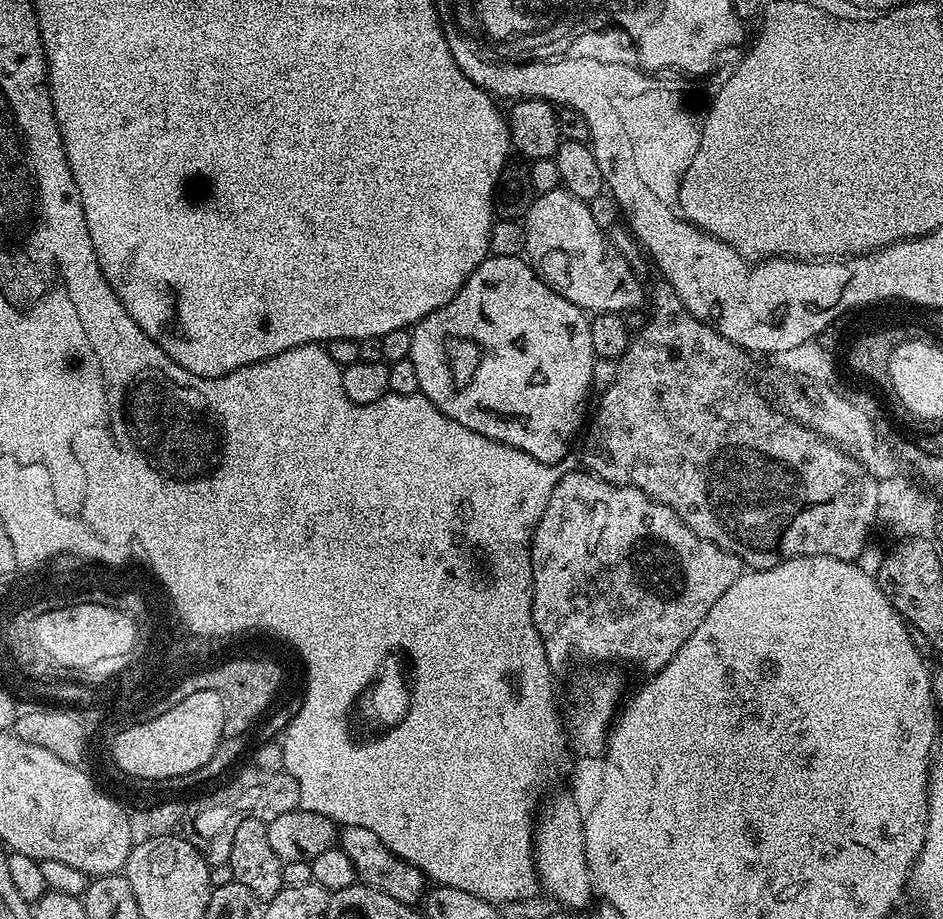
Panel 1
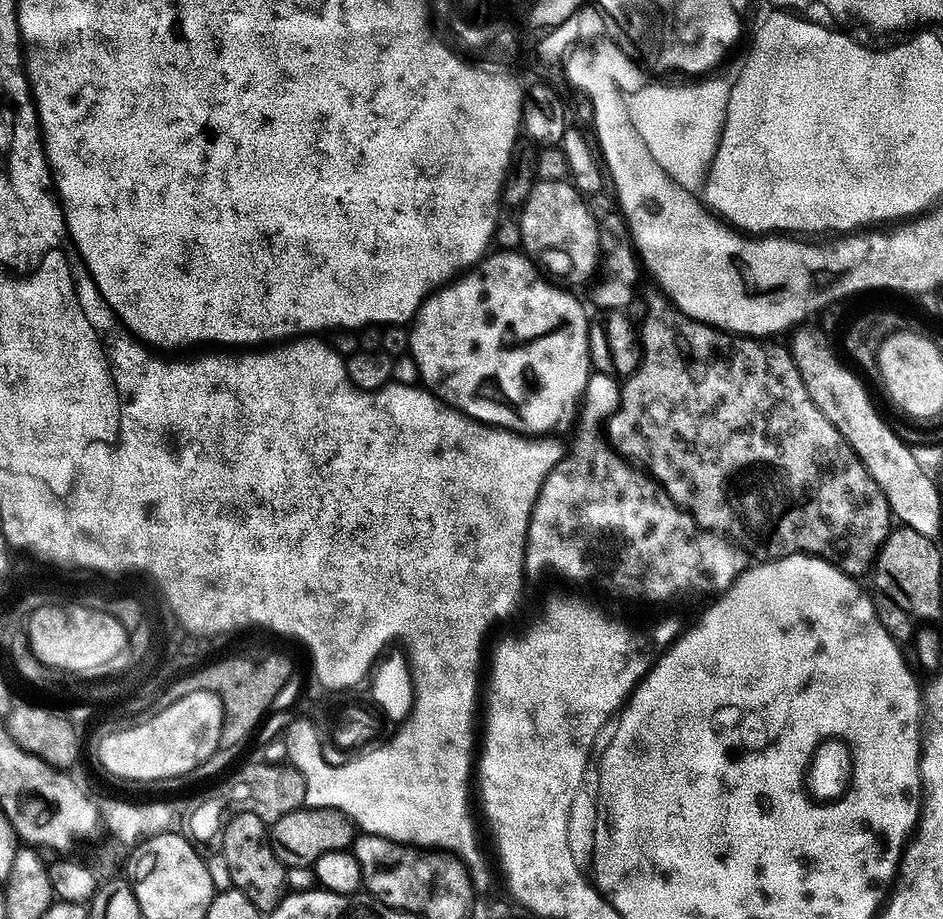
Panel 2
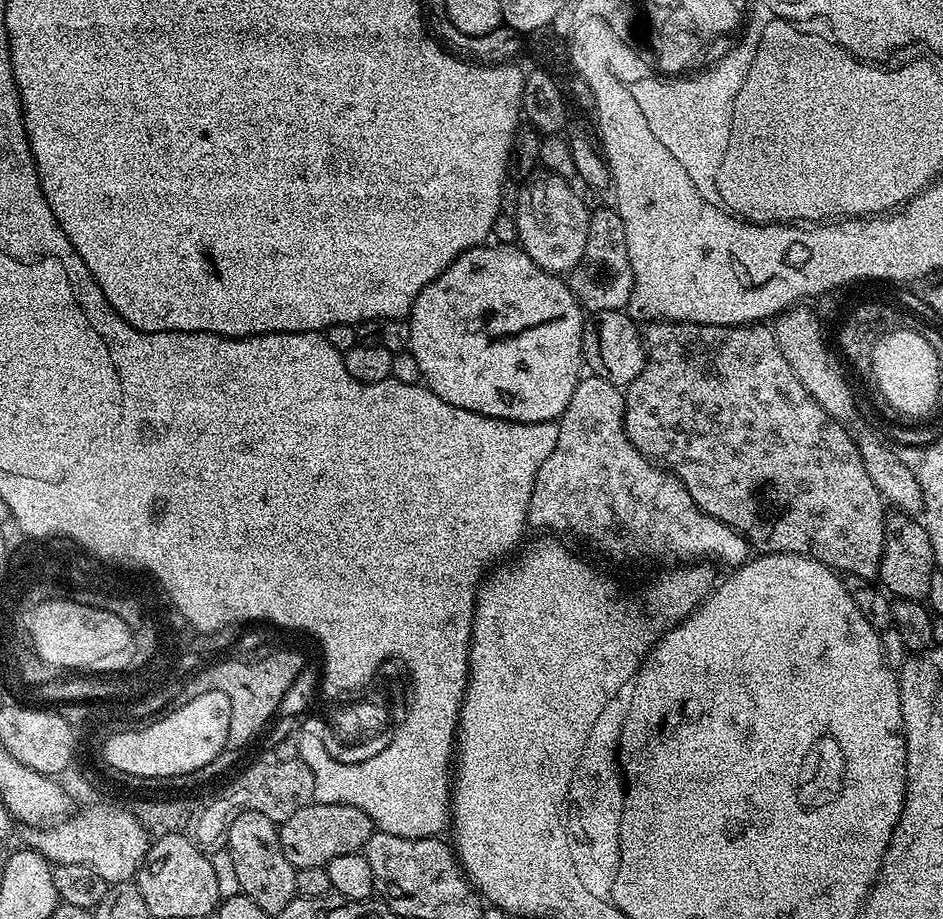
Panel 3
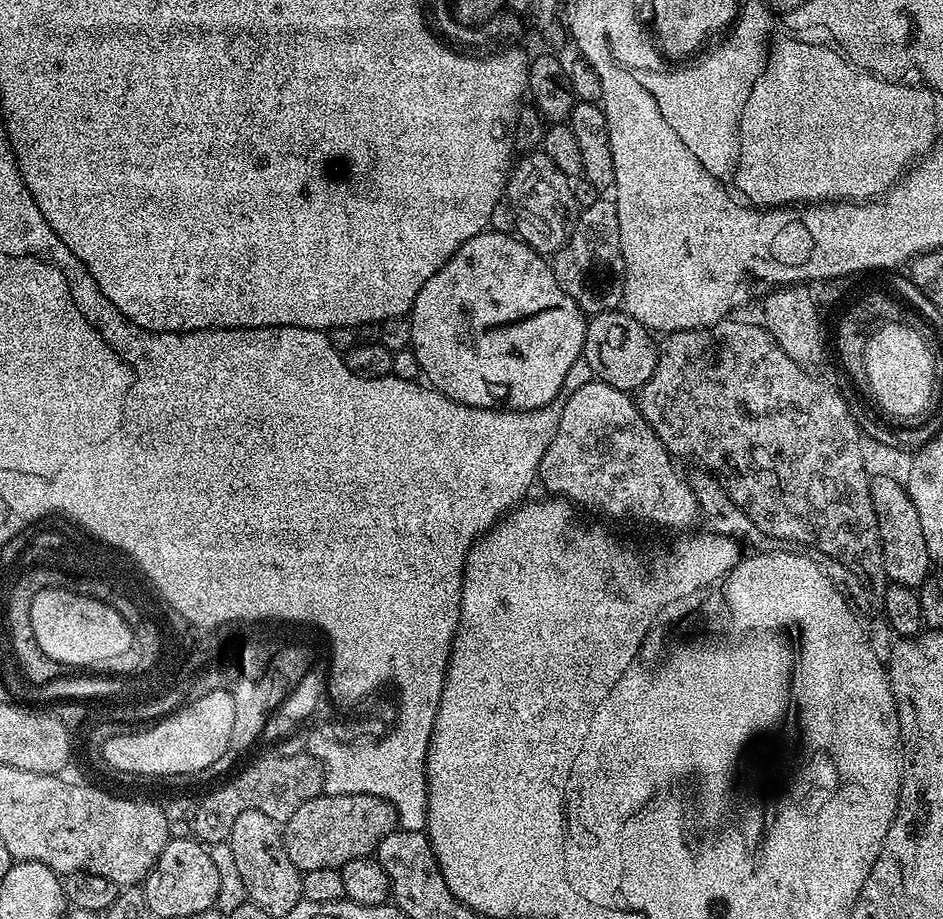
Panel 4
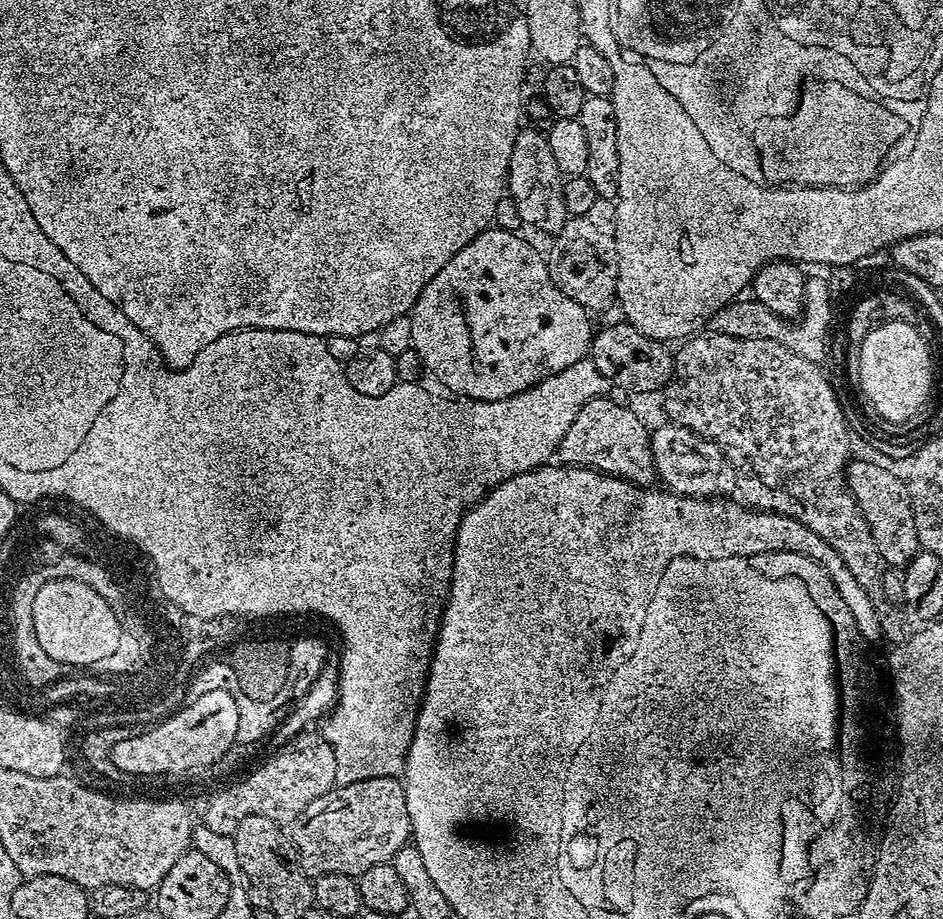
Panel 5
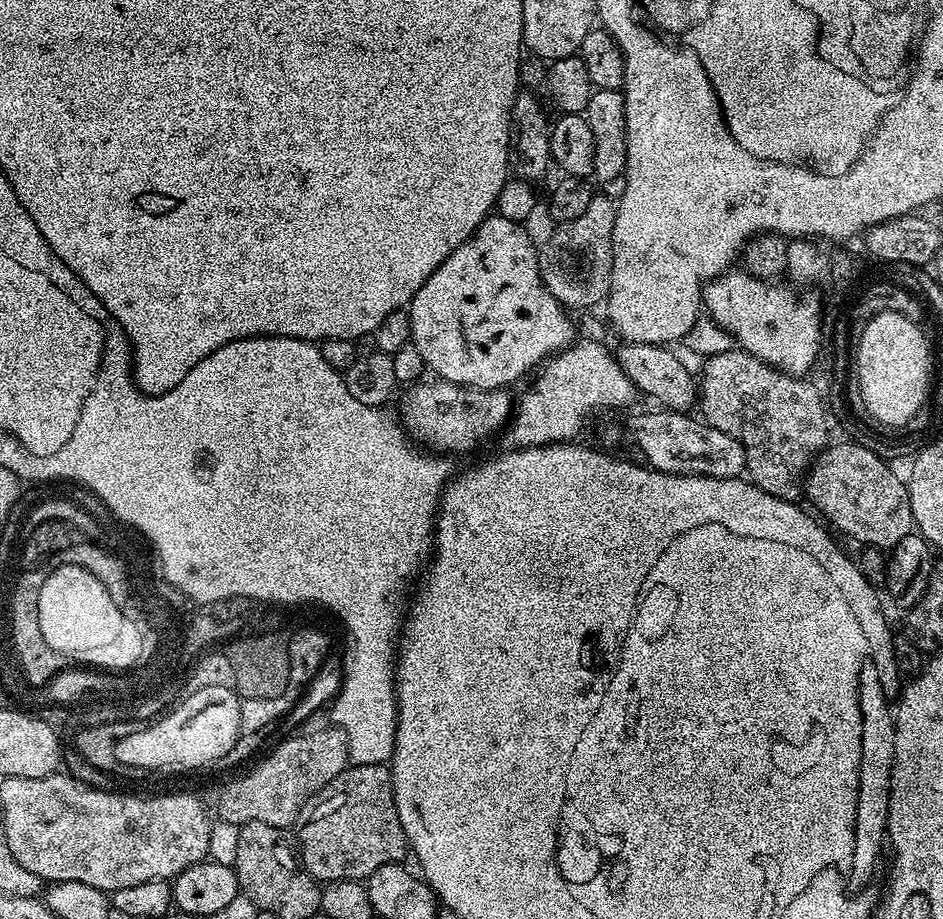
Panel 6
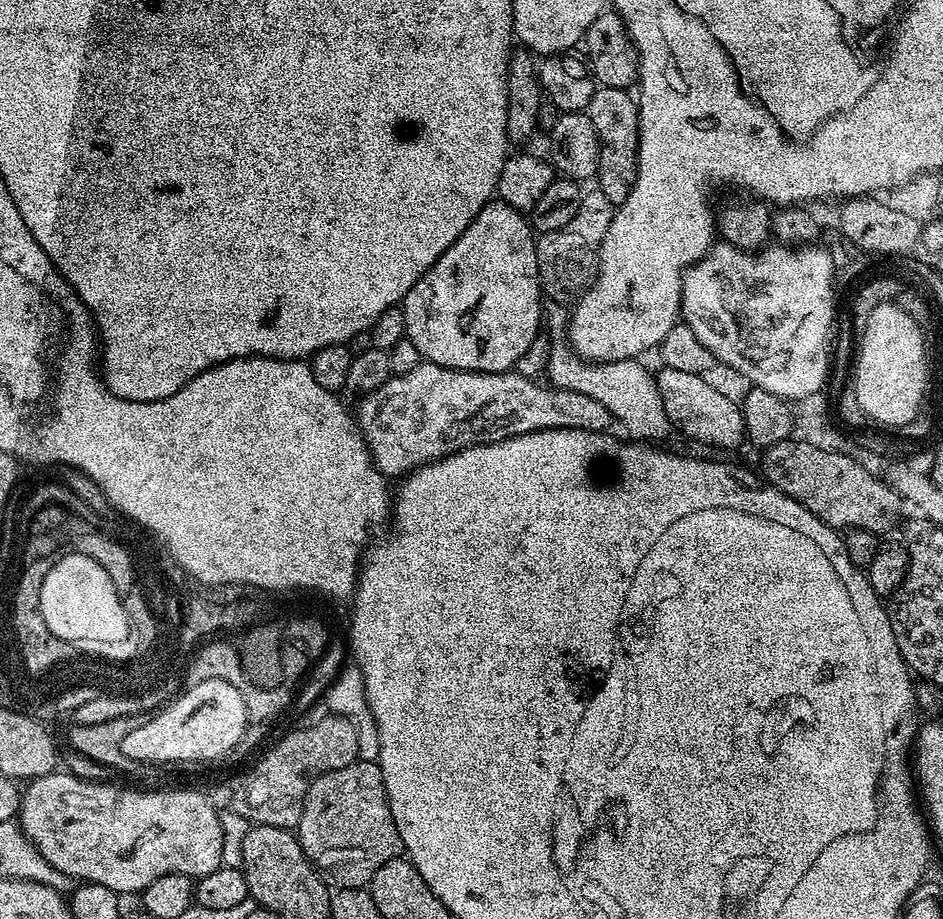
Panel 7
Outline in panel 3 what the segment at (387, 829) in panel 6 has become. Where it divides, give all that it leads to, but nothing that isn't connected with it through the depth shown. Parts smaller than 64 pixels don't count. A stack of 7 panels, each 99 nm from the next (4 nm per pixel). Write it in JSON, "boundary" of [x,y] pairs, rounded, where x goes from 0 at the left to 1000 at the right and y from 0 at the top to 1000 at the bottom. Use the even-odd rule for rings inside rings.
{"boundary":[[[332,873],[320,877],[320,881],[315,881],[312,886],[308,886],[308,890],[303,890],[303,894],[296,898],[295,904],[299,929],[303,929],[303,934],[313,945],[323,945],[324,942],[343,945],[354,934],[362,931],[362,929],[375,929],[383,926],[386,917],[394,911],[397,898],[394,891],[382,879],[376,879],[370,875],[336,875]]]}

